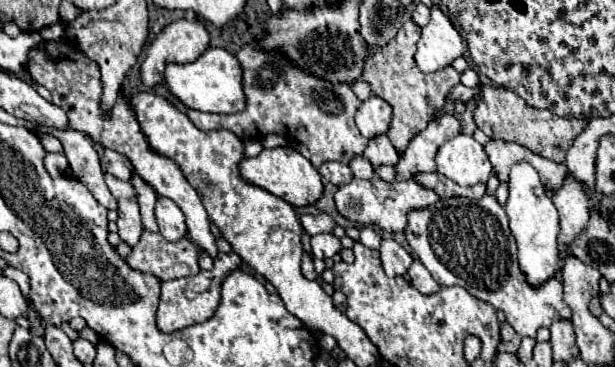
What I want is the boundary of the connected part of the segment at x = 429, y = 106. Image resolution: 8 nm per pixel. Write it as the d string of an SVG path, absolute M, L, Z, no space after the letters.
M407 20L399 30L399 34L383 50L375 50L375 54L371 54L371 58L365 60L361 74L361 78L371 84L373 94L383 98L393 108L393 120L387 136L395 146L395 150L399 152L399 156L403 154L401 144L405 142L407 146L407 142L411 142L411 138L419 134L435 118L435 114L443 108L451 88L459 84L459 72L453 66L433 74L425 74L417 68L413 54L419 36L421 36L421 28L413 20Z

